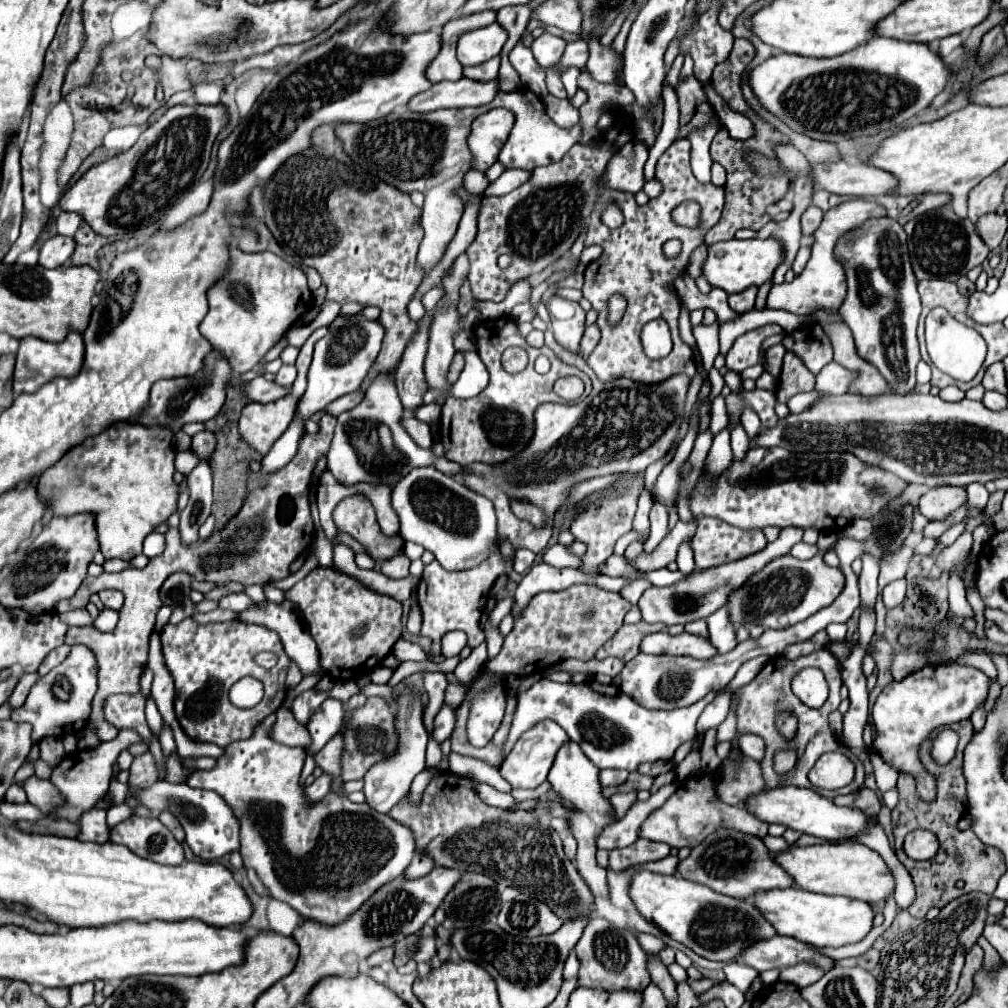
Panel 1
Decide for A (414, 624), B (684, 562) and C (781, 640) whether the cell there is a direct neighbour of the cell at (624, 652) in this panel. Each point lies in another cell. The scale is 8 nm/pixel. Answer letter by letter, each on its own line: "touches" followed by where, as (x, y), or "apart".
A: apart
B: apart
C: touches (632, 658)

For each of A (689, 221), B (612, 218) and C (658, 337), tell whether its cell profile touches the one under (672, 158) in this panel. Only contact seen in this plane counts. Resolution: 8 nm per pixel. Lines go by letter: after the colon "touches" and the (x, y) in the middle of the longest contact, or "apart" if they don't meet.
A: touches (684, 226)
B: touches (620, 213)
C: touches (670, 335)

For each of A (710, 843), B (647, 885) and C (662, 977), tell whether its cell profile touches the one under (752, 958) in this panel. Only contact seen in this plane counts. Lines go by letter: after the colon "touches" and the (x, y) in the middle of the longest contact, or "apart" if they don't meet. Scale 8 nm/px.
A: apart
B: touches (755, 943)
C: apart

